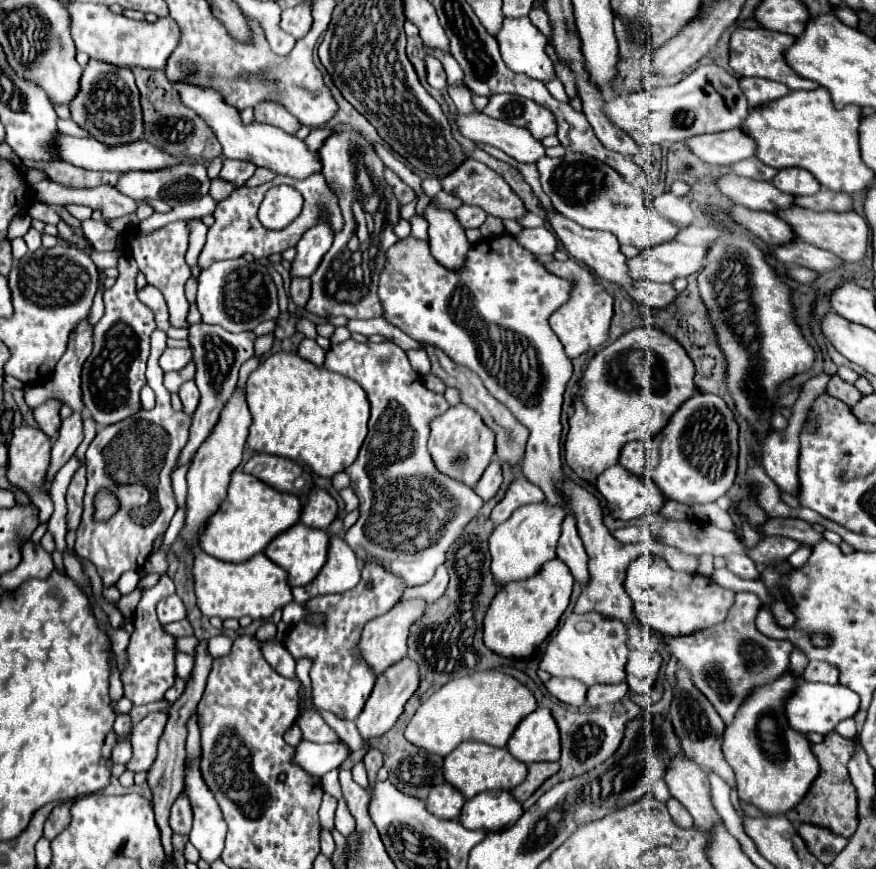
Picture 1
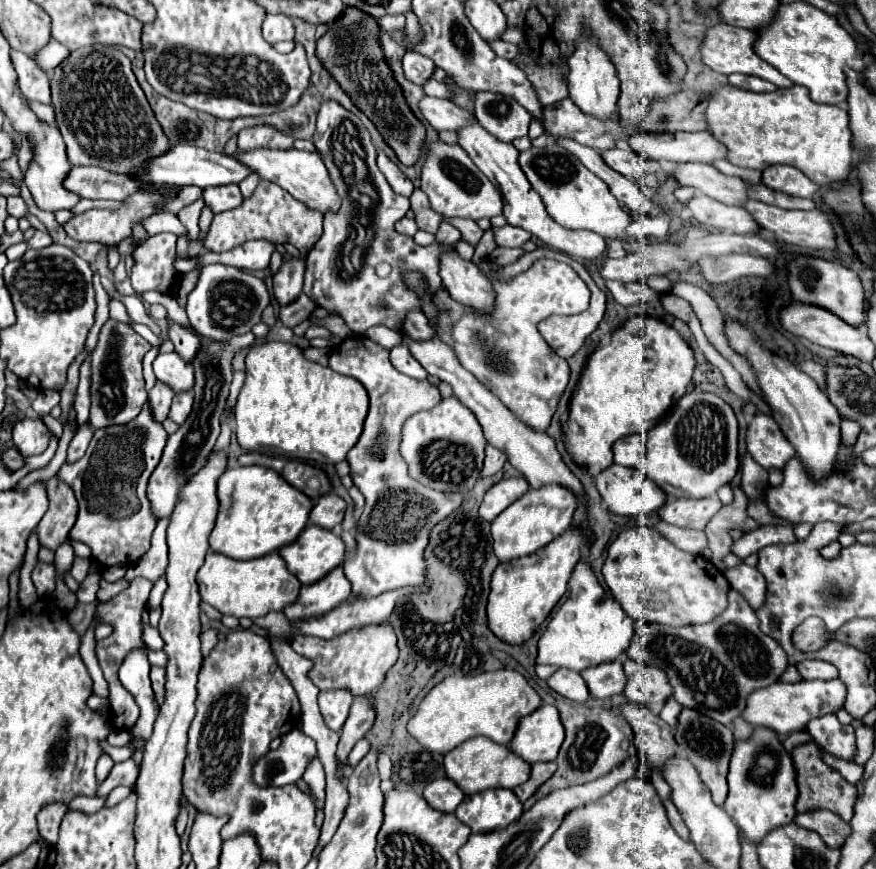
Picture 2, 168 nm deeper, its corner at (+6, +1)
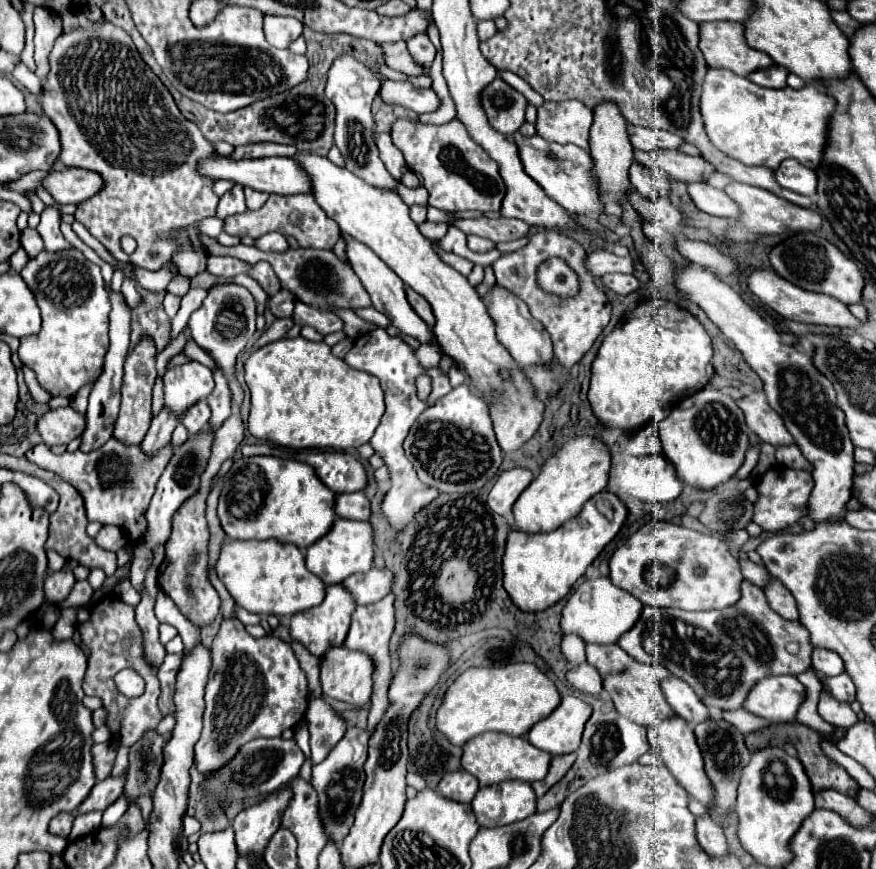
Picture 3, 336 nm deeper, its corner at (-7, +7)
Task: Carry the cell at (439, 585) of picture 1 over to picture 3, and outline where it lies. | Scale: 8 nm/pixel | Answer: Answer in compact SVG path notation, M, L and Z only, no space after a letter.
M386 595L384 599L372 603L372 605L364 605L364 607L356 607L354 615L352 615L352 625L346 637L346 647L354 649L354 651L366 651L372 659L374 659L374 685L372 685L372 707L370 707L370 715L368 715L368 731L374 731L376 723L380 721L380 717L386 711L388 705L388 697L386 697L386 689L390 683L390 675L392 675L392 667L390 667L390 653L388 653L388 643L390 643L390 635L394 631L394 595Z

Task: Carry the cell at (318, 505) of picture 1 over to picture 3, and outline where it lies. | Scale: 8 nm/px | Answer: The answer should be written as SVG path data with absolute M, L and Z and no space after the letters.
M362 491L344 493L336 497L336 515L344 519L368 521L370 519L370 501Z

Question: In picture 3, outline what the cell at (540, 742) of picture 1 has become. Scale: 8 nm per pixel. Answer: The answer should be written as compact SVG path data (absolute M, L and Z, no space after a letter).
M568 695L552 711L550 717L546 717L544 721L540 721L530 729L528 741L538 749L548 751L550 755L572 753L580 745L580 737L586 721L590 719L590 713L592 709L588 703L584 703L574 695Z

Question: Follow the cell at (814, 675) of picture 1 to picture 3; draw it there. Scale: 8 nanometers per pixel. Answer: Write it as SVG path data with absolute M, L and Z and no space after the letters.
M816 647L812 653L812 669L824 677L834 677L844 673L844 661L838 657L838 653Z

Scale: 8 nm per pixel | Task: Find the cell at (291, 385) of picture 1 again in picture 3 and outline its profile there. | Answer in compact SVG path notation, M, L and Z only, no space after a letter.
M304 337L296 339L280 339L274 341L254 353L250 353L246 361L246 385L250 389L250 417L248 429L254 437L294 447L294 449L350 449L360 447L370 441L376 427L380 425L380 417L384 413L384 393L374 375L364 371L356 371L346 365L344 359L332 355L330 347L320 341L308 341Z

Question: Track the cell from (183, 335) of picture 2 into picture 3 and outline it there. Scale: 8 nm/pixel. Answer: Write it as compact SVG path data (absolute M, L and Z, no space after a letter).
M220 369L214 373L214 381L216 381L216 387L208 395L206 401L208 401L210 409L212 409L212 417L208 421L208 427L216 431L216 429L222 427L226 417L232 415L232 407L230 407L230 389L228 389L228 383L226 383Z

